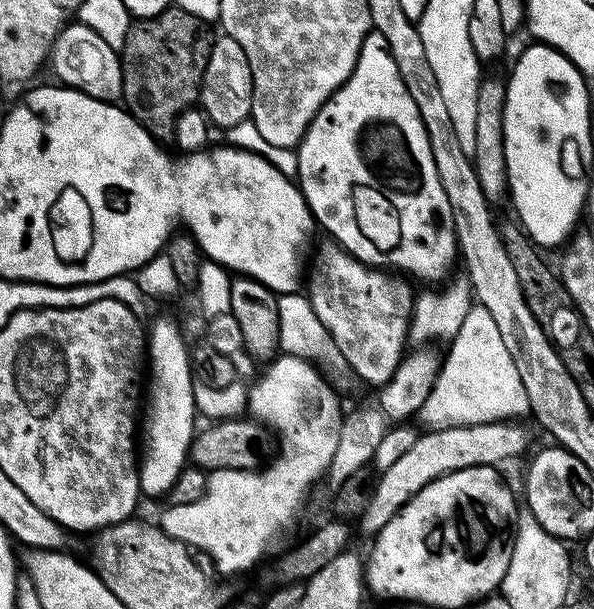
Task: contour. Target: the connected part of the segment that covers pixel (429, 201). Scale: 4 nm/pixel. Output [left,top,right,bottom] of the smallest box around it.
[297,31,456,279]

